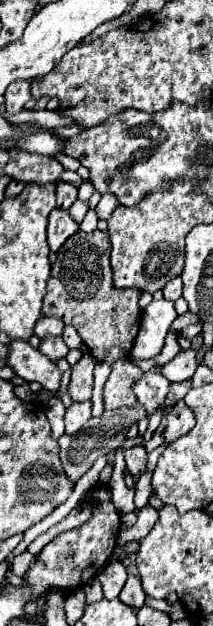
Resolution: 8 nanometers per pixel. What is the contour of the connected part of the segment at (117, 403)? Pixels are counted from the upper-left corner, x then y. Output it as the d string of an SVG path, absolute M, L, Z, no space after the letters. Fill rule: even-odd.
M79 231L69 237L57 253L57 261L51 267L51 277L47 281L47 295L43 297L43 315L59 317L63 323L73 325L95 361L103 361L113 367L103 387L103 405L107 411L133 407L137 403L133 381L141 377L141 369L129 361L129 351L139 331L141 311L137 301L141 291L117 289L113 285L109 251L111 241L107 231Z

